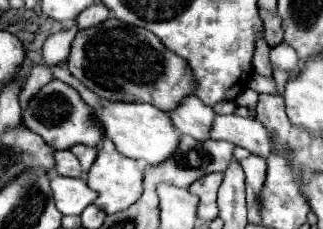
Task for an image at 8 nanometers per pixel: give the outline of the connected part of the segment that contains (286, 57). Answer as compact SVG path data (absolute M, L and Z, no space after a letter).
M281 42L271 50L271 66L279 66L283 70L293 70L297 64L299 64L297 52L287 42Z

